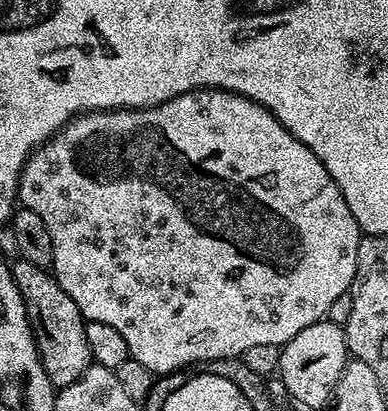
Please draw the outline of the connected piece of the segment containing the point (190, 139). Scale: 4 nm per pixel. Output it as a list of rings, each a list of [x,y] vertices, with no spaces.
[[[209,88],[193,90],[190,94],[181,94],[159,106],[145,106],[143,110],[92,110],[85,114],[79,114],[77,118],[70,119],[57,134],[50,137],[44,145],[38,147],[26,159],[22,174],[18,178],[17,201],[25,209],[36,212],[36,216],[40,216],[44,220],[44,224],[48,224],[48,236],[52,236],[52,256],[54,257],[52,273],[54,279],[58,281],[60,288],[64,288],[64,292],[68,292],[68,296],[72,296],[72,300],[76,300],[76,308],[80,308],[82,317],[87,322],[109,324],[111,328],[116,328],[116,332],[120,332],[120,336],[124,336],[124,340],[128,343],[130,357],[140,364],[144,364],[144,368],[148,368],[156,376],[172,374],[175,370],[190,368],[193,362],[213,364],[218,358],[238,358],[248,348],[253,348],[255,344],[272,344],[281,348],[285,346],[288,340],[292,340],[292,336],[296,336],[296,332],[308,328],[314,322],[323,321],[328,312],[328,307],[339,296],[347,293],[350,285],[354,282],[356,264],[358,263],[358,249],[364,237],[364,231],[358,225],[356,216],[352,216],[352,208],[348,208],[348,200],[344,200],[342,189],[338,187],[336,180],[332,180],[328,168],[324,168],[324,164],[316,156],[316,152],[312,152],[312,148],[308,148],[300,140],[296,140],[292,136],[292,132],[288,132],[288,128],[284,128],[284,124],[280,124],[280,120],[276,120],[276,116],[272,116],[272,112],[258,102],[244,97],[243,94],[233,94],[227,90],[212,90]]]

